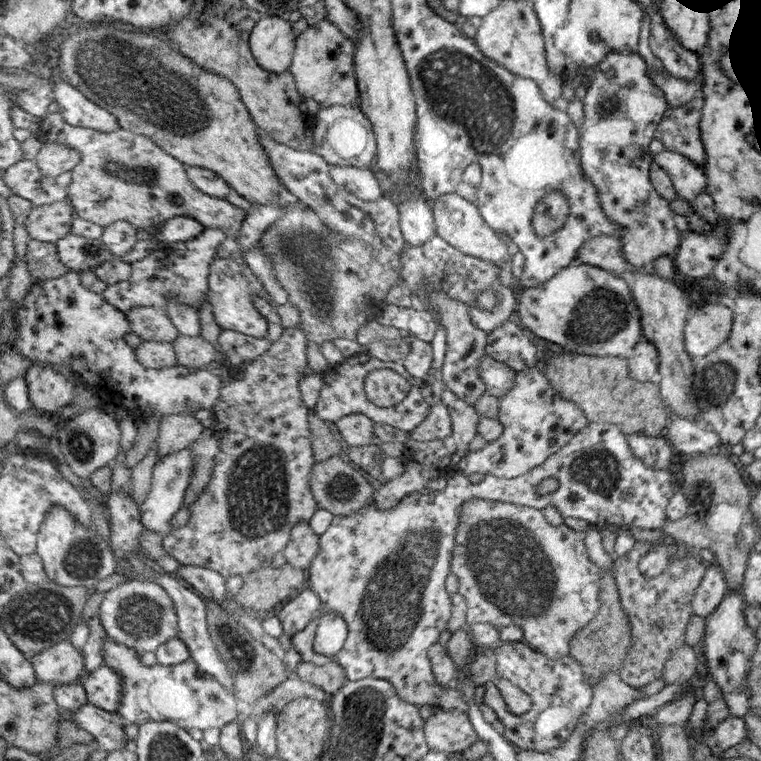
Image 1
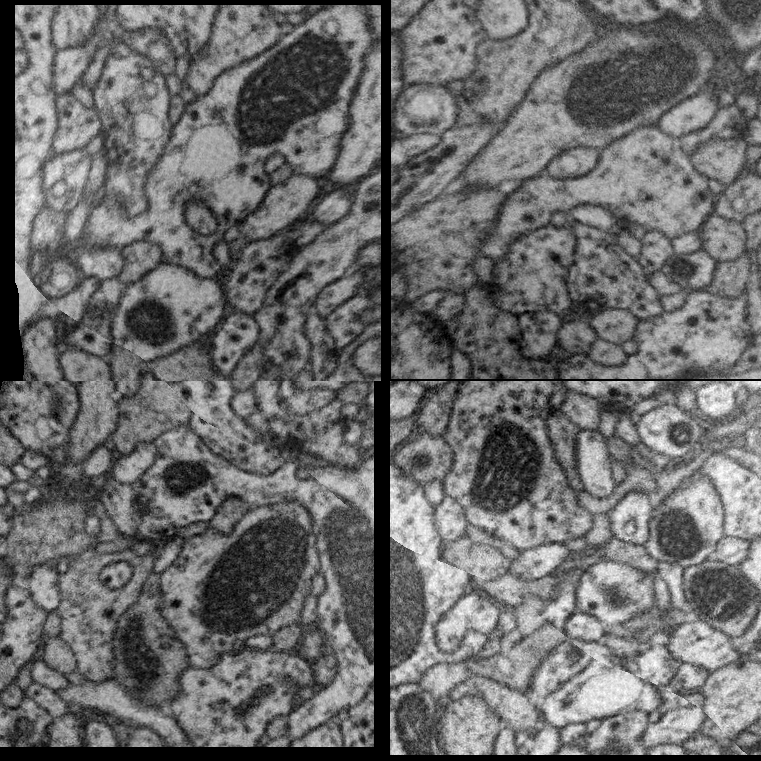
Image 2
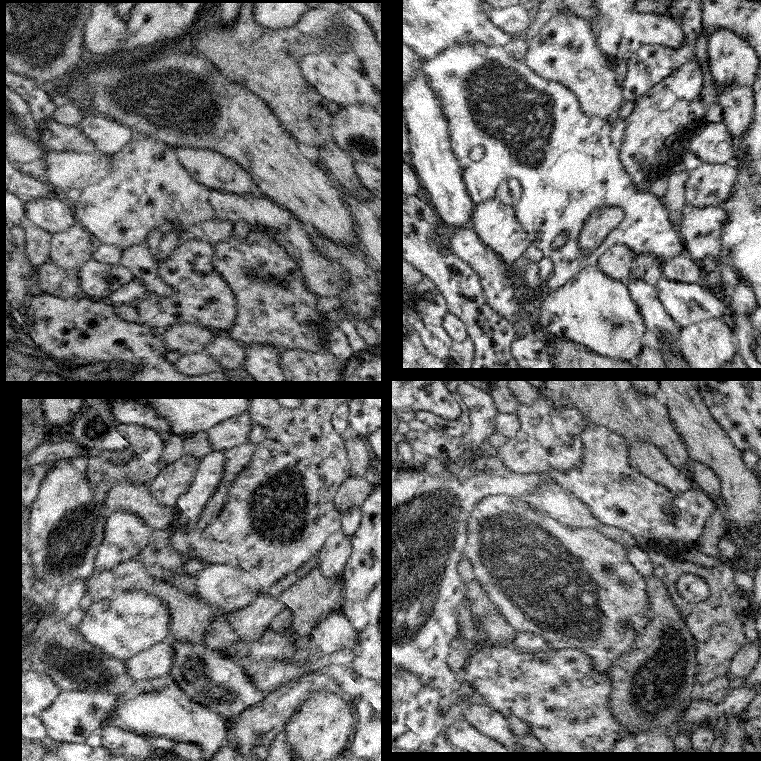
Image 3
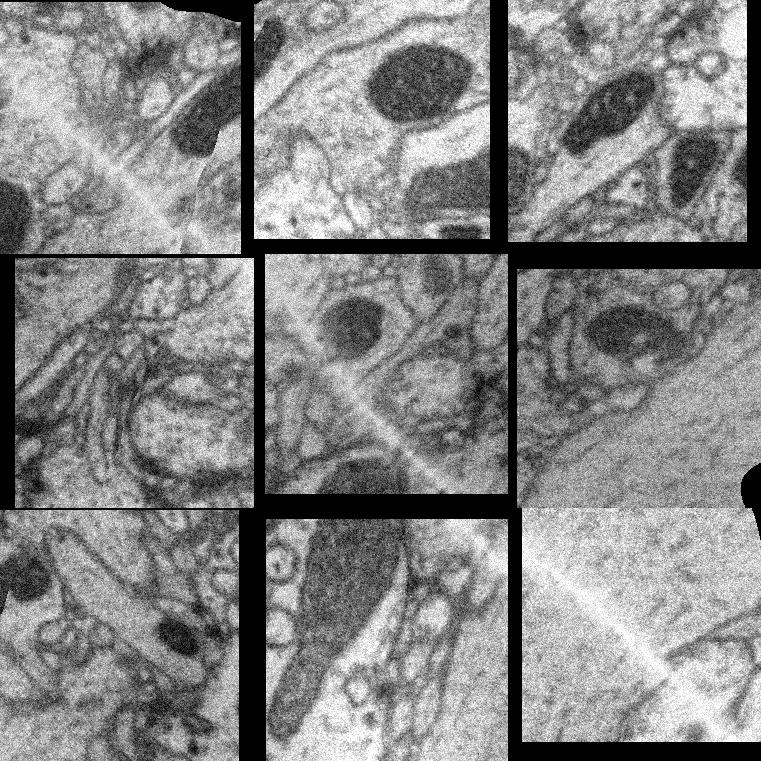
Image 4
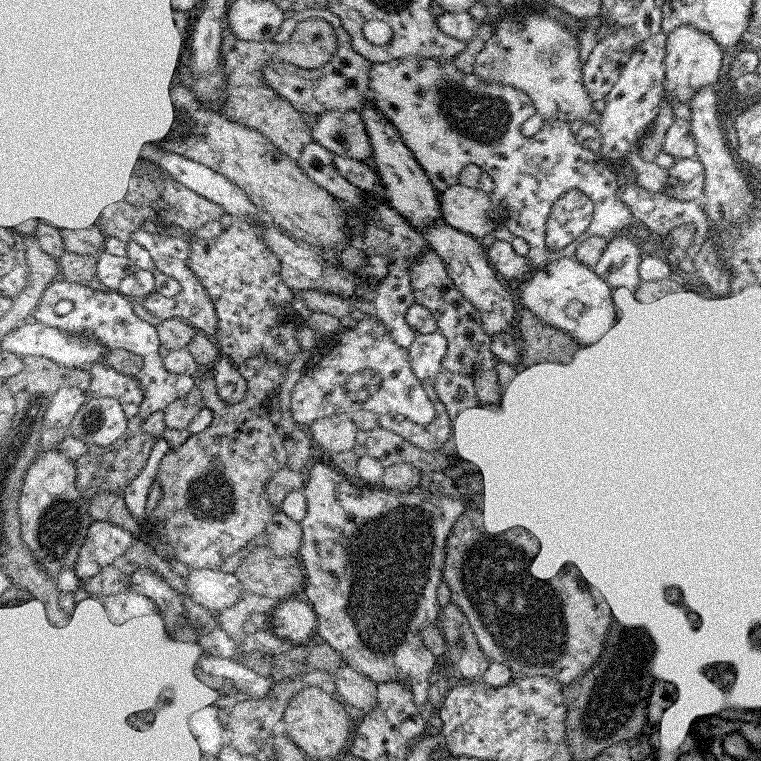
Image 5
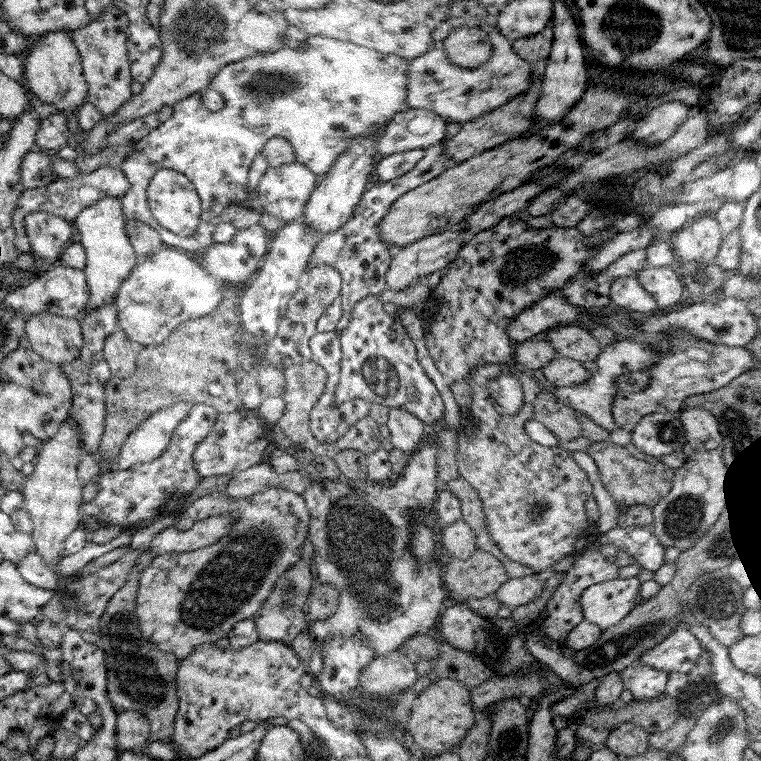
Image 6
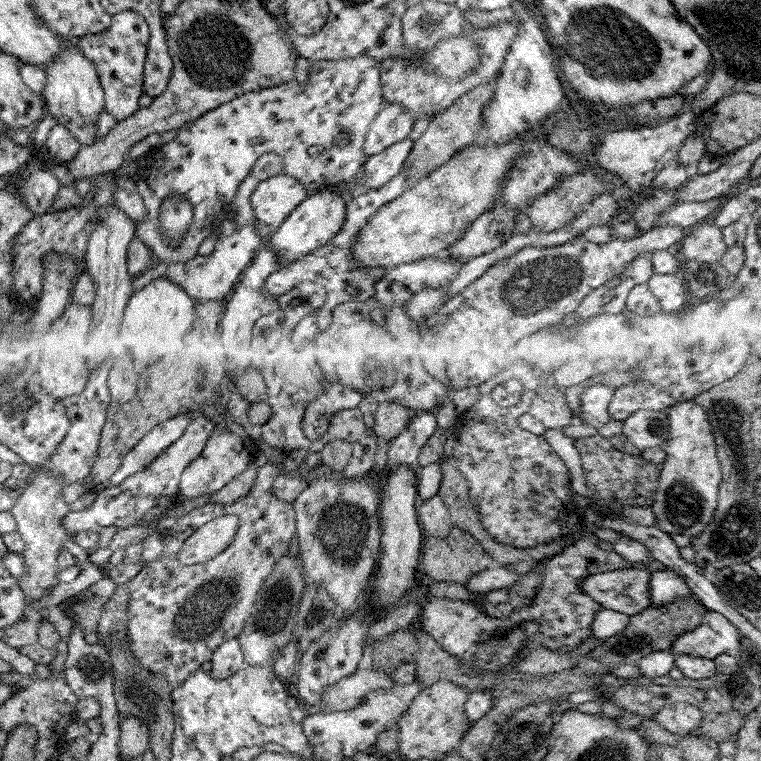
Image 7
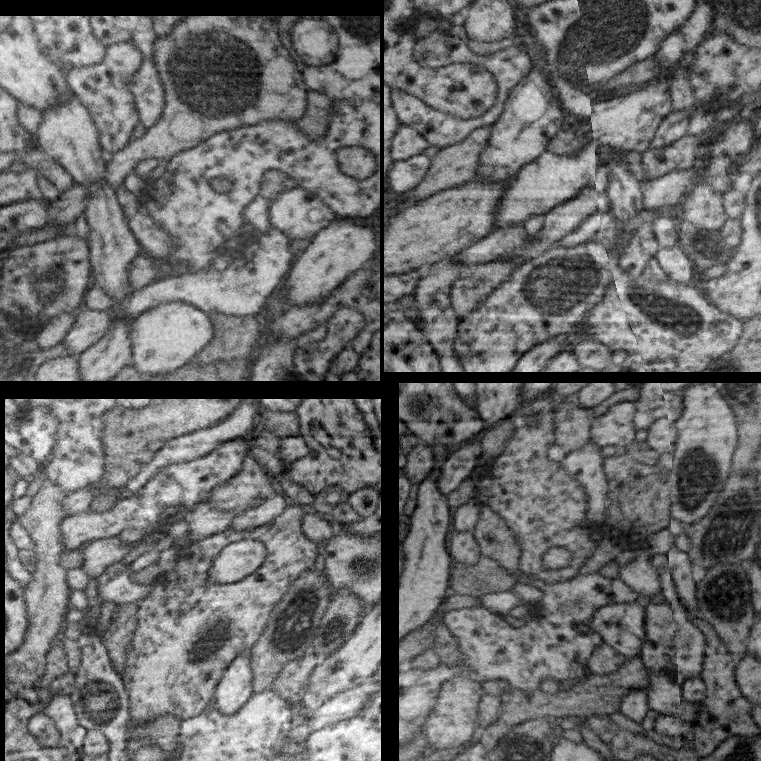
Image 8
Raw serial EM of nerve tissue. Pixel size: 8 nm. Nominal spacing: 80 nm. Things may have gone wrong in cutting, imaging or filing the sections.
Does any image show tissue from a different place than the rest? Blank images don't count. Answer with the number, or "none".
4

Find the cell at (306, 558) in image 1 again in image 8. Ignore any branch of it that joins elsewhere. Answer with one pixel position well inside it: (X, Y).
(463, 546)

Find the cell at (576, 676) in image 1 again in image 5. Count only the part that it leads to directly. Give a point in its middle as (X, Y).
(520, 726)

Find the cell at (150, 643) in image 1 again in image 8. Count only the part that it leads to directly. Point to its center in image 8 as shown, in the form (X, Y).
(623, 626)

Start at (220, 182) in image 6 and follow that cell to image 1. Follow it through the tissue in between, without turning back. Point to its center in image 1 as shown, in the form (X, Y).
(466, 110)

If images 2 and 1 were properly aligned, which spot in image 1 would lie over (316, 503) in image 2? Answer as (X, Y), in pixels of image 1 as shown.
(458, 507)

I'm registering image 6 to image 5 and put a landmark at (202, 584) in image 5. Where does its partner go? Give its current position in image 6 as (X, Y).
(541, 584)

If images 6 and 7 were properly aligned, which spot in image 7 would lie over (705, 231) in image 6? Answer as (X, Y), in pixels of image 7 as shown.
(712, 241)

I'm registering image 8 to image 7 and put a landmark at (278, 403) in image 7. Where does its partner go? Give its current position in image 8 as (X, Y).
(314, 441)

